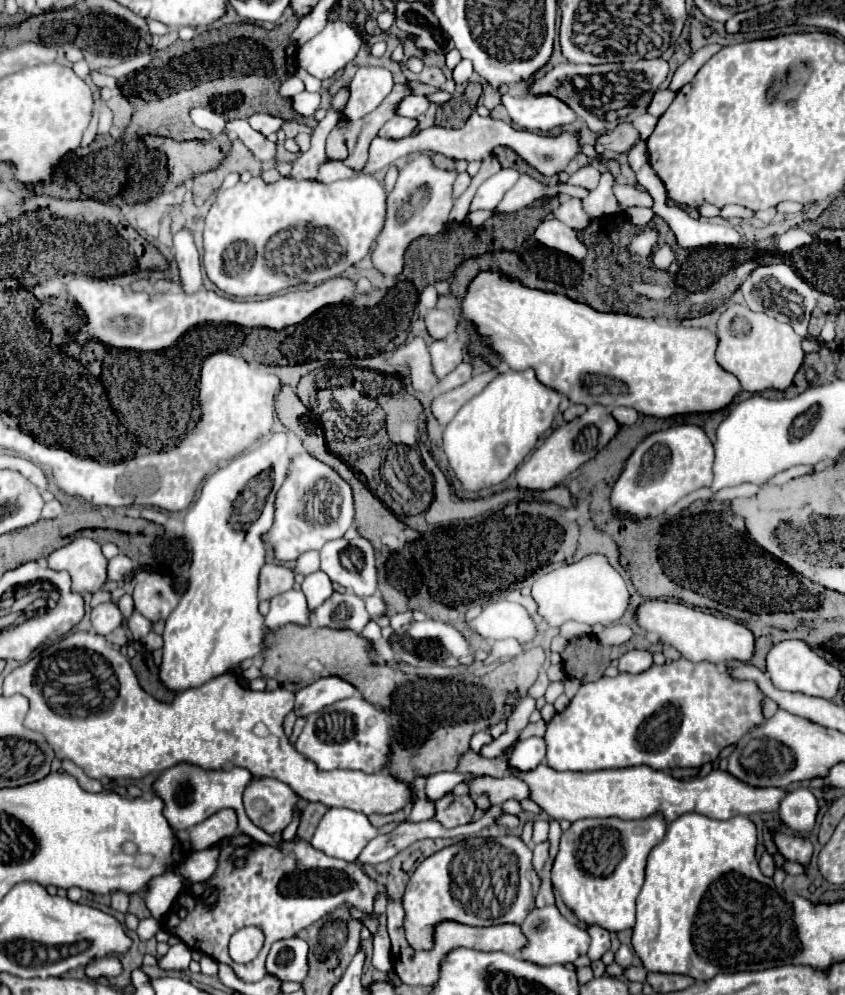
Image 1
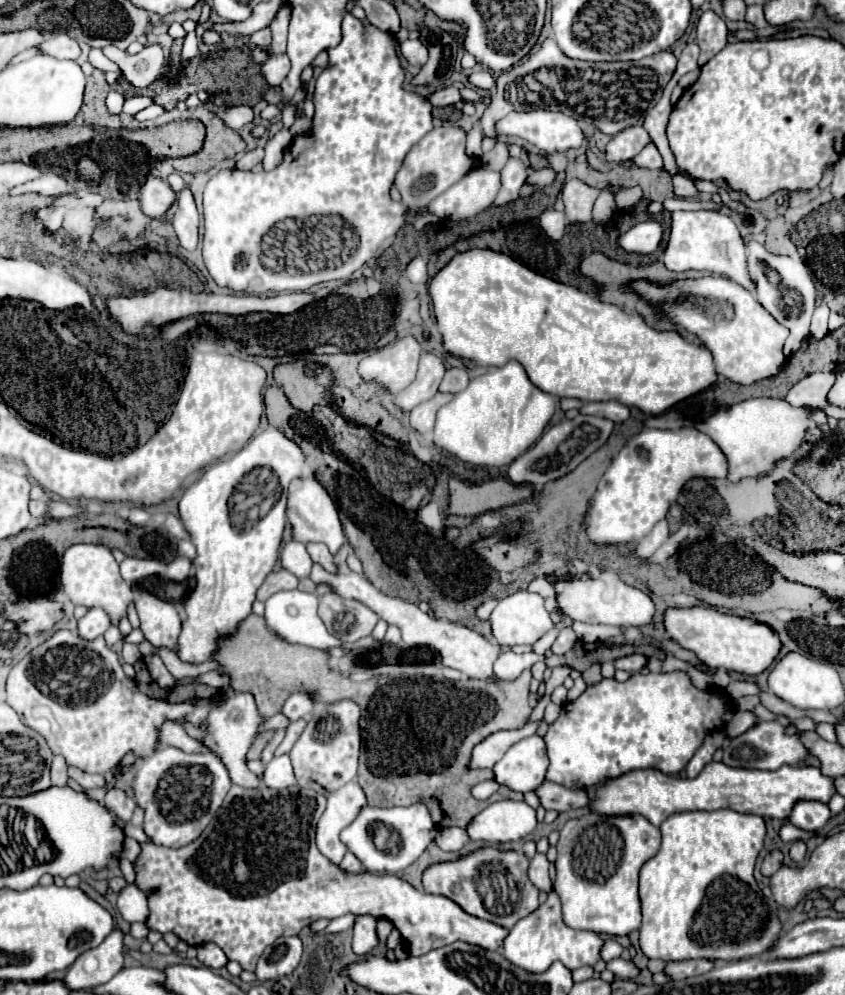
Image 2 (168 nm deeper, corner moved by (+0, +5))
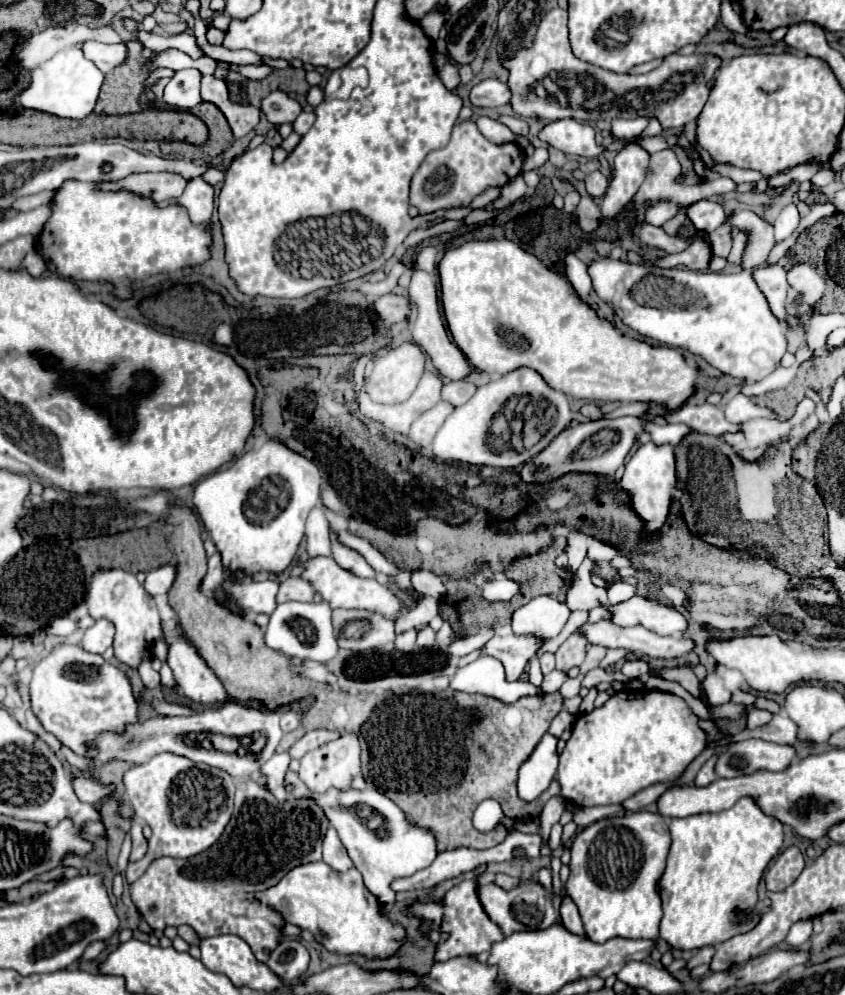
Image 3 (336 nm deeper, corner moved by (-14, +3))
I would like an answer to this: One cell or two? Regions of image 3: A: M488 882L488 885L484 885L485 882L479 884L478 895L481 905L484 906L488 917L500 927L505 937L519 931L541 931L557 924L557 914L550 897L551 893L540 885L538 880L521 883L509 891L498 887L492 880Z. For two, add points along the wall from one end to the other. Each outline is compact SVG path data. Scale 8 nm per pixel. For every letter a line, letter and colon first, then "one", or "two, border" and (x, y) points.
A: one

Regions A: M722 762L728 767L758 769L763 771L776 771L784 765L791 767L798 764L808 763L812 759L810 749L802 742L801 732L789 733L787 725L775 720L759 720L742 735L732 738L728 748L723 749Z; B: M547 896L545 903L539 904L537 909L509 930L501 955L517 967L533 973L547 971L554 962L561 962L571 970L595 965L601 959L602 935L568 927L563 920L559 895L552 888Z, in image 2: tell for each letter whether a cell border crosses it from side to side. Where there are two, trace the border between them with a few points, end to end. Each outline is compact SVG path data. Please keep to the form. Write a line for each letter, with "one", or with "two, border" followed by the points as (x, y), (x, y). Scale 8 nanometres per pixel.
A: one
B: one

